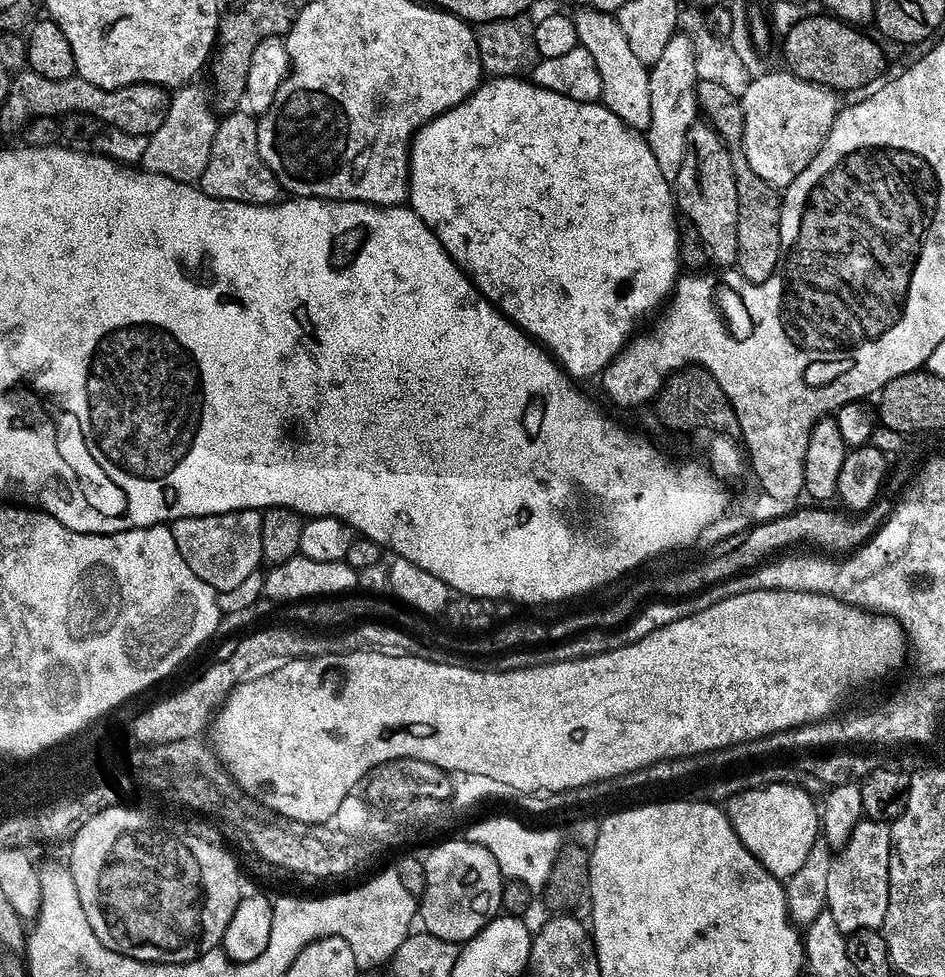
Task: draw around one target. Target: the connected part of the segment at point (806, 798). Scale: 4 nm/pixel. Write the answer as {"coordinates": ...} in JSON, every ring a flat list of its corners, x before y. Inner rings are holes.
{"coordinates":[[770,785,750,789,727,801,728,821,734,826,742,846,770,875,787,882,798,873,814,847,815,839,822,834,821,809,814,796,792,785]]}

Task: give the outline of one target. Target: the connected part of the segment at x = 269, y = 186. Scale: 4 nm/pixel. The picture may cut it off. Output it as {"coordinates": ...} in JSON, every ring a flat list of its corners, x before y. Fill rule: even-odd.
{"coordinates":[[239,110,225,115,220,120,214,144,210,150,206,174,198,181,200,191,215,200,242,202,243,204,275,204,281,199,282,189,276,175,266,166,258,146,257,117,247,116]]}

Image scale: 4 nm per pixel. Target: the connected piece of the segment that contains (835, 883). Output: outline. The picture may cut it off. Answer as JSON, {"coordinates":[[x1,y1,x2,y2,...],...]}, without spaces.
{"coordinates":[[864,818,852,832,847,845,844,848,839,849,838,855,832,861,832,869,830,870,829,876,829,896,827,911,830,912,836,922,838,922,838,929,844,932,848,938,855,935,856,932,860,931,874,931,883,929,884,919,886,918,886,912,890,910,890,864,892,862,892,829,887,823,880,823,877,820,870,820]]}

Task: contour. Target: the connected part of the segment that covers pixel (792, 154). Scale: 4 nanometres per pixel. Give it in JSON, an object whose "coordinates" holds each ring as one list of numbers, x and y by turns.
{"coordinates":[[787,71,755,77,741,99,743,146,748,167,772,188,786,190,810,166,833,129,842,104,831,89,807,83]]}

